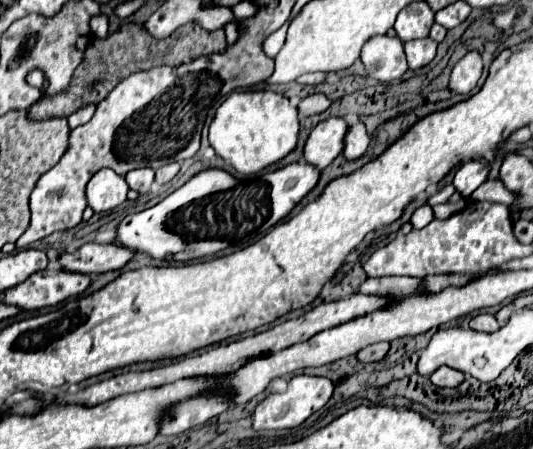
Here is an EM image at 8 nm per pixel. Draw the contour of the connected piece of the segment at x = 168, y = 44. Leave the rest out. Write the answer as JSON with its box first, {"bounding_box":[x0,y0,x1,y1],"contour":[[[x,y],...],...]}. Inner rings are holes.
{"bounding_box":[27,22,227,120],"contour":[[[187,22],[187,24],[179,26],[167,40],[151,38],[139,24],[125,24],[105,40],[95,38],[85,52],[85,60],[75,70],[69,90],[59,92],[55,96],[43,94],[33,106],[27,108],[27,112],[29,112],[27,116],[31,120],[67,118],[87,104],[99,104],[115,88],[115,84],[119,84],[123,78],[131,76],[133,72],[149,70],[153,66],[161,66],[161,64],[181,66],[181,64],[187,64],[199,56],[221,54],[221,52],[225,52],[225,48],[227,48],[225,46],[225,32],[223,30],[207,32],[201,28],[199,22]],[[91,84],[93,84],[93,88],[89,88]]]}

